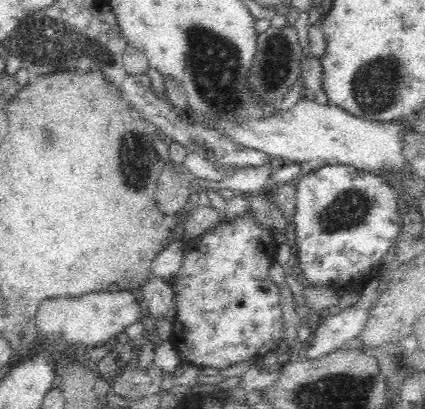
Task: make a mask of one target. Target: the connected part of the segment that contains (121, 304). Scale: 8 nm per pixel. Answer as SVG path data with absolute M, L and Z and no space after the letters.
M98 292L76 299L58 297L56 300L44 301L36 321L39 328L50 337L62 336L66 340L87 344L91 348L102 346L116 335L124 333L145 314L143 303L140 303L131 292Z

